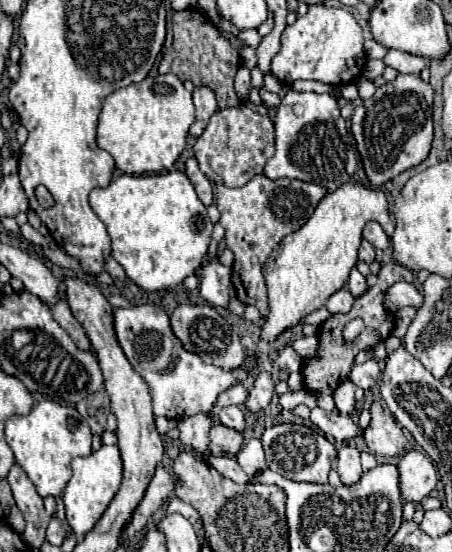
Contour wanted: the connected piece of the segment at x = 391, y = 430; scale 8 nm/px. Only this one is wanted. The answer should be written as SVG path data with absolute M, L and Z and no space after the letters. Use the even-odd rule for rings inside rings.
M381 402L371 404L371 422L363 432L363 440L377 456L401 456L407 446L403 430Z

